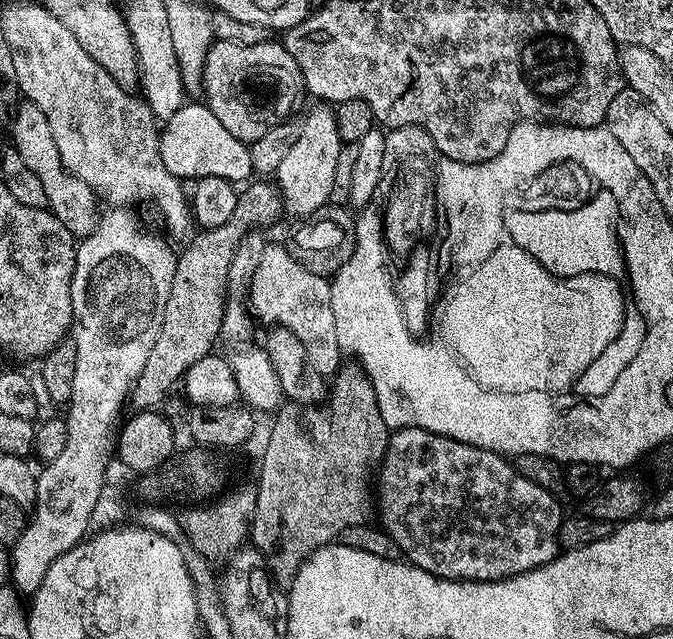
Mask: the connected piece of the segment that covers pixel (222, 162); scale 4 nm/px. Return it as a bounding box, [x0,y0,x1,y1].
[159,102,254,184]

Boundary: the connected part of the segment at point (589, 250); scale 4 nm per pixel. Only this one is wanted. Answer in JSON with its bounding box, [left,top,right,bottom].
[507,194,622,276]

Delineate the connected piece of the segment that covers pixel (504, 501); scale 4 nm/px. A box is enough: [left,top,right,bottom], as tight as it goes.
[380,428,566,582]

